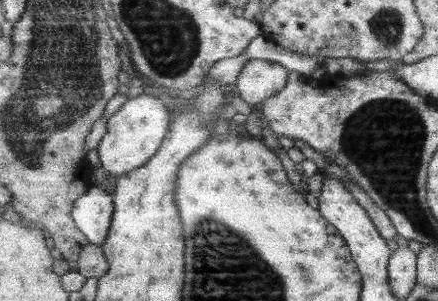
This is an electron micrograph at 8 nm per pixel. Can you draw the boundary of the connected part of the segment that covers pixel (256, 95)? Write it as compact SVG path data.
M252 59L236 83L241 97L258 111L266 99L282 92L290 80L291 70L273 60Z

